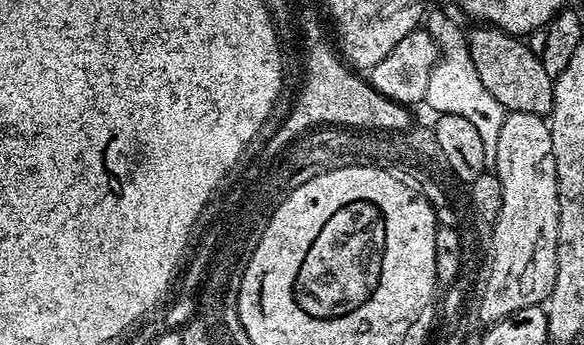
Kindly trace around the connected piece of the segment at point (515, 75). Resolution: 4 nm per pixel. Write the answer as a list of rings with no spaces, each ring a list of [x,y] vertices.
[[[477,25],[474,28],[467,35],[469,52],[487,93],[491,93],[491,97],[495,97],[506,112],[535,113],[547,117],[553,108],[554,76],[543,69],[540,54],[534,48],[532,51],[524,38],[509,35],[498,27]]]

